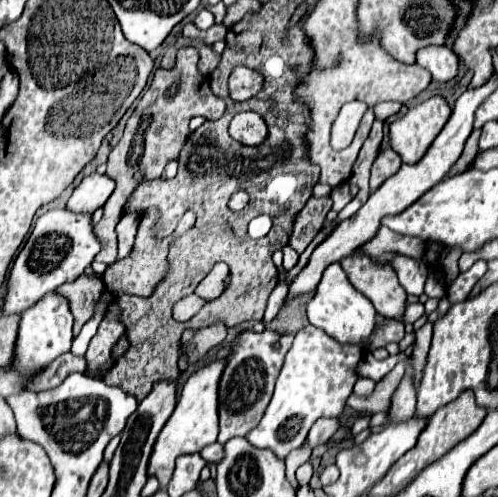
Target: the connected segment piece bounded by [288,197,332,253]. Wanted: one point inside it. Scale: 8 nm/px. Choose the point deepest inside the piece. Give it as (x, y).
(310, 220)

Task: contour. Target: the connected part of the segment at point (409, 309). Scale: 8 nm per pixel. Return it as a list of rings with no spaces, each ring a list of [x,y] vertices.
[[[406,303],[402,323],[414,323],[424,315],[424,305],[422,303]]]

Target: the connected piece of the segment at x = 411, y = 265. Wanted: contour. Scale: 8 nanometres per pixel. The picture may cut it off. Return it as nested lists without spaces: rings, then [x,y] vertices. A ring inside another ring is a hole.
[[[394,253],[392,255],[392,267],[402,283],[402,287],[410,293],[420,297],[424,293],[424,283],[426,283],[426,275],[428,269],[424,265],[424,261],[416,261],[412,257],[406,257],[402,253]]]

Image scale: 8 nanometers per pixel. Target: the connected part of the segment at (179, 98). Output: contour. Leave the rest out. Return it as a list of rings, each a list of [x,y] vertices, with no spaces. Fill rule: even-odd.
[[[180,49],[174,69],[158,69],[154,75],[152,85],[148,91],[140,97],[138,107],[126,121],[126,129],[118,145],[112,149],[108,163],[106,163],[106,175],[116,183],[114,193],[106,201],[103,207],[103,217],[94,226],[93,231],[102,244],[102,249],[96,255],[98,262],[108,266],[117,260],[117,236],[115,227],[122,217],[126,197],[136,189],[136,185],[144,179],[160,179],[164,165],[170,159],[178,159],[178,153],[190,135],[188,123],[194,115],[202,115],[206,119],[220,119],[226,105],[222,99],[218,99],[210,91],[210,78],[204,77],[196,69],[198,53],[196,49]]]

